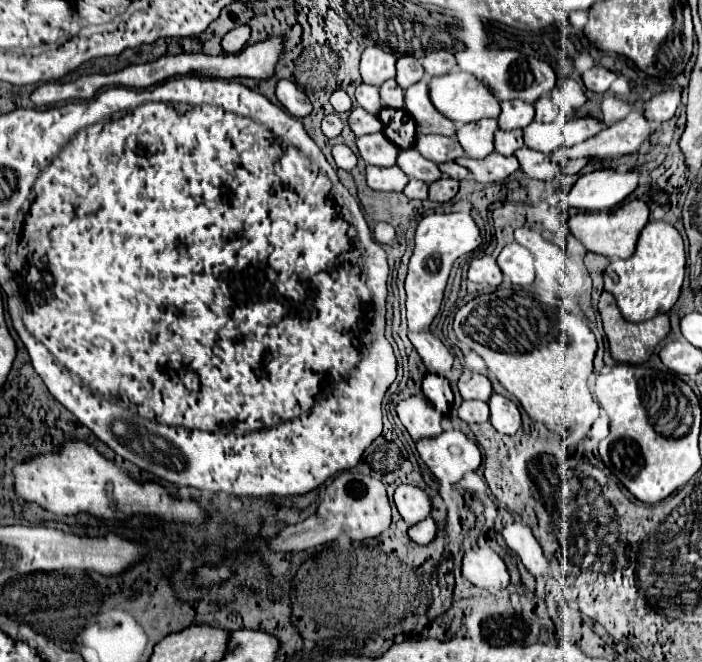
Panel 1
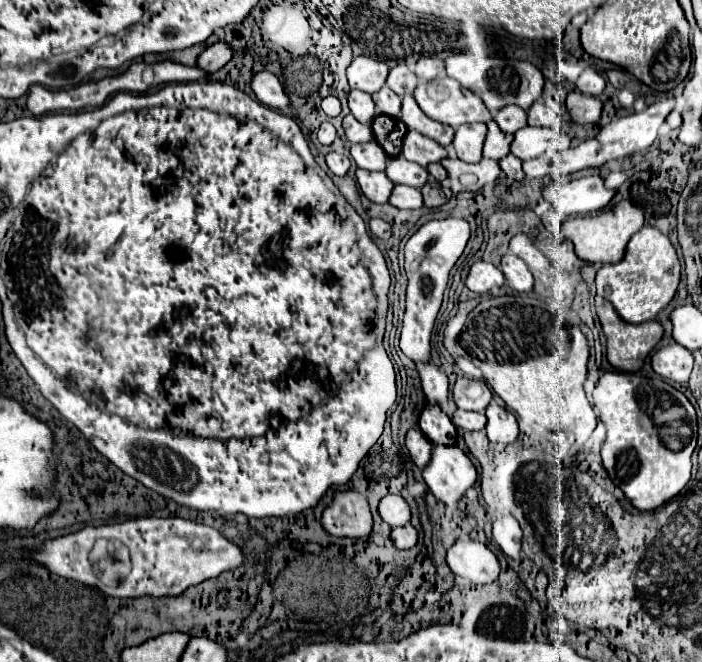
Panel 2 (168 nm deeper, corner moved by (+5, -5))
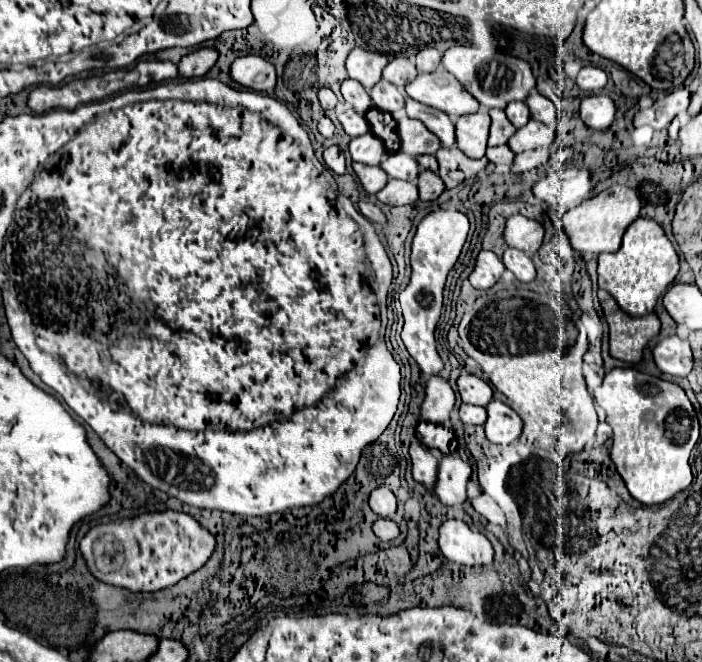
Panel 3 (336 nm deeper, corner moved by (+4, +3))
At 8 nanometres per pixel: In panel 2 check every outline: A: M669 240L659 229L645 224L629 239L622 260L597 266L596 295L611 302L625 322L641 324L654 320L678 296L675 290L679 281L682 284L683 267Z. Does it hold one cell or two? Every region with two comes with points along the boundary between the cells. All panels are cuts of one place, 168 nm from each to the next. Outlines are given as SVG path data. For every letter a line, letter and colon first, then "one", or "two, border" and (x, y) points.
A: one

